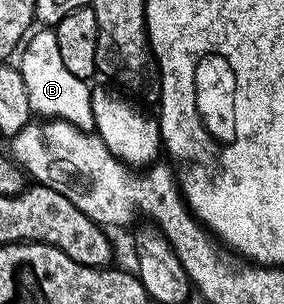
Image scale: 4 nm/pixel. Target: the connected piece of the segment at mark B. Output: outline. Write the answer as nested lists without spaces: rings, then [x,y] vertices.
[[[36,31],[27,37],[22,48],[24,57],[18,61],[20,73],[26,82],[26,94],[30,94],[33,113],[40,118],[65,120],[84,131],[91,131],[95,127],[95,118],[91,110],[92,88],[89,81],[74,78],[74,74],[70,74],[70,70],[62,66],[62,54],[58,54],[55,31]]]

